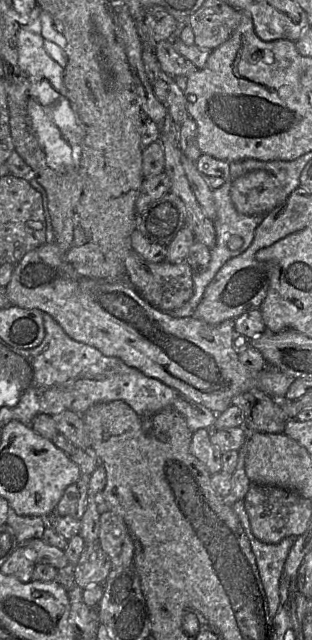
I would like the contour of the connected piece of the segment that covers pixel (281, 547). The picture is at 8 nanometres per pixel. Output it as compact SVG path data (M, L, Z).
M244 499L236 501L232 508L242 524L252 552L255 555L268 601L269 614L273 618L280 604L279 585L285 561L296 537L286 537L276 544L263 543L256 539L251 531L249 518L244 506Z

